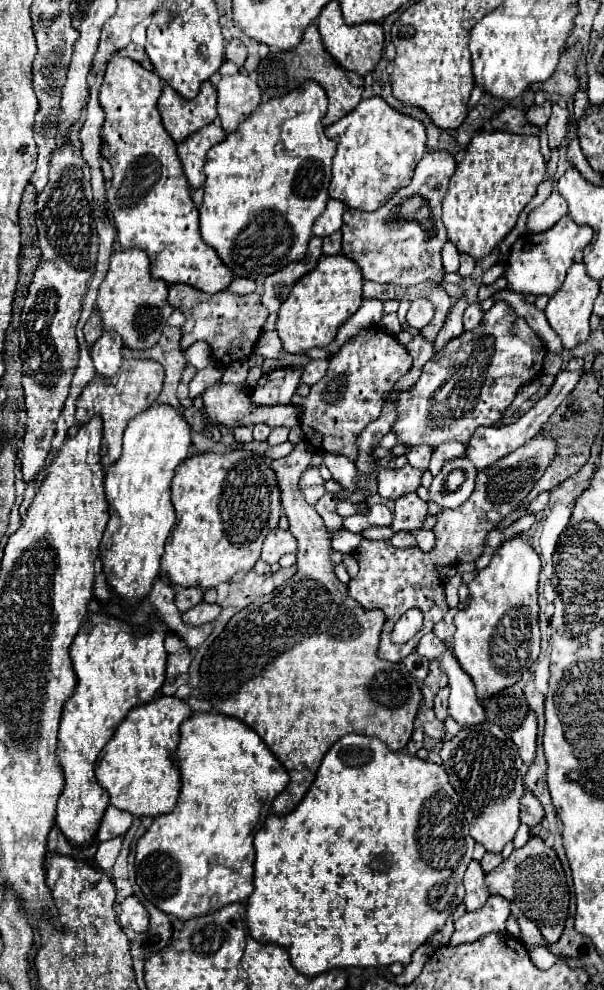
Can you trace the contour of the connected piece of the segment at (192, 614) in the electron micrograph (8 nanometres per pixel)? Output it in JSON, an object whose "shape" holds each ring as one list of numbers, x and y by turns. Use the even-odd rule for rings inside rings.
{"shape":[[200,602,198,606,190,608,188,612,182,614,182,620,186,624,192,624,192,626,200,626,200,624,206,624,206,622,212,622,216,620,220,614,220,606,218,604,206,604,206,602]]}

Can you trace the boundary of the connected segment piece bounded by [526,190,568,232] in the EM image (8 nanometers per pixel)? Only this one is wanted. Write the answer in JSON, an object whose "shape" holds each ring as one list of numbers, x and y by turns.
{"shape":[[552,190,552,194,546,198,546,202,528,214,526,230,528,230,528,232,546,232,546,230,550,230,566,212,568,212,568,206,566,206,564,198,562,198,556,190]]}

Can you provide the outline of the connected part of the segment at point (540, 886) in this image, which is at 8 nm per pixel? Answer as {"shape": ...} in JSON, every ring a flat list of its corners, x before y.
{"shape":[[532,836,522,848,514,850,498,868,488,872,486,886,490,894,504,896,508,902,518,904,524,916,538,926,548,944,554,944,560,938,568,916,570,894,556,852,552,852,552,848,548,848,540,836]]}

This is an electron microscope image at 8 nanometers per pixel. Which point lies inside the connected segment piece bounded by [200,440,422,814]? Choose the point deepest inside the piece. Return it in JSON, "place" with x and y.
{"place":[300,668]}

